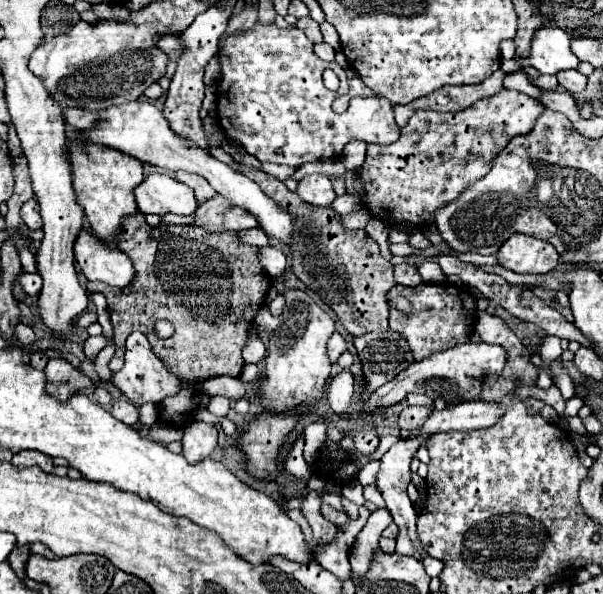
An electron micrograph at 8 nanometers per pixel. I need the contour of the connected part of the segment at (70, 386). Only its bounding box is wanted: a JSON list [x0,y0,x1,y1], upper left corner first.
[44,359,92,401]

